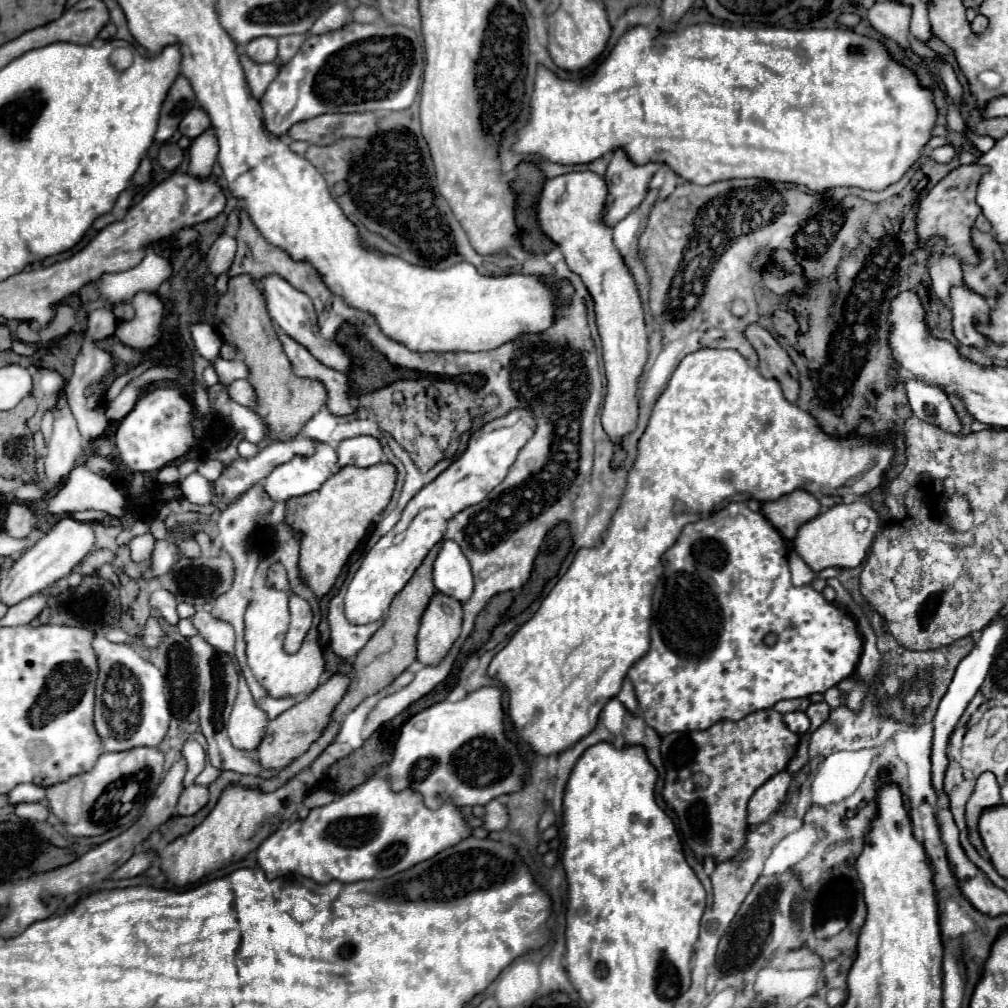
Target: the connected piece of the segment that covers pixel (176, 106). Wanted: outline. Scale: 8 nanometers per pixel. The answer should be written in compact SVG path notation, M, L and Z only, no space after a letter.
M178 76L174 84L168 90L168 96L162 104L160 120L158 120L158 130L156 130L156 142L166 142L178 128L180 120L184 118L186 112L190 112L196 106L196 96L194 90L188 82L186 76Z

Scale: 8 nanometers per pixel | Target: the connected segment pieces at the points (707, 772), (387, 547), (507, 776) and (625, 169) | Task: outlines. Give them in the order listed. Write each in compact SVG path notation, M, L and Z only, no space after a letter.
M772 708L748 714L738 722L720 722L706 730L680 732L680 734L674 732L662 738L660 752L666 766L666 784L662 796L676 812L678 830L682 832L686 846L690 846L690 850L696 856L712 856L716 862L722 862L730 858L730 854L734 854L738 846L742 846L742 838L748 828L746 804L750 796L766 780L786 770L788 762L798 752L798 742L800 742L800 734L788 730L782 720L782 714L778 714Z
M514 408L506 416L484 424L470 438L466 452L406 504L400 522L368 550L348 584L344 616L350 624L370 624L384 616L392 598L406 586L432 546L444 538L446 522L464 508L482 502L504 480L530 434L534 434L534 416L526 408Z
M484 686L458 702L438 702L402 726L394 758L382 776L394 792L410 788L422 794L432 810L448 800L458 806L476 806L510 794L522 786L526 766L516 746L506 740L502 718L502 692L496 686Z
M616 150L612 154L604 176L610 188L602 214L602 222L606 226L616 226L622 218L626 218L634 208L640 206L648 192L648 182L658 168L660 164L652 162L644 166L634 166L622 150Z

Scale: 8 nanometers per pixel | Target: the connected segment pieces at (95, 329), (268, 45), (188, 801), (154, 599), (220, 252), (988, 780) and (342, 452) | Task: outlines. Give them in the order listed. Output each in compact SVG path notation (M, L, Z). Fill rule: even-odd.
M98 308L98 310L90 312L86 342L96 342L96 340L104 340L104 338L112 336L116 332L116 326L118 326L118 320L112 314L112 310Z
M262 36L262 38L254 38L252 42L248 42L244 46L244 54L248 58L252 58L254 62L258 64L266 64L266 62L274 62L276 58L276 46L278 42L274 38L268 38L268 36Z
M190 786L186 788L182 794L180 794L180 800L178 800L178 814L182 816L192 816L196 814L200 808L204 808L208 804L208 788L204 786Z
M152 590L150 592L150 606L156 610L156 614L160 618L164 618L168 624L176 624L178 622L178 614L176 614L176 598L168 592L168 590Z
M228 234L218 236L218 240L212 244L212 248L208 250L208 256L206 256L208 272L214 274L214 276L226 274L230 270L230 266L232 266L234 254L236 254L234 238L228 236Z
M984 772L976 780L976 788L974 788L974 792L966 804L966 822L968 822L968 830L970 830L970 842L976 848L982 846L980 836L976 832L976 824L978 824L982 810L998 806L1000 802L1002 802L1002 798L1000 798L1000 786L996 782L996 776L992 772Z
M356 436L342 440L338 446L338 464L340 468L344 466L374 466L382 462L382 446L376 438L372 436Z

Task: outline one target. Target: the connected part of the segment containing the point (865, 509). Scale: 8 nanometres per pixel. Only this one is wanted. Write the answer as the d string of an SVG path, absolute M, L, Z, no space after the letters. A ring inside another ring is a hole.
M852 502L852 504L836 504L834 508L820 512L818 516L814 516L812 520L804 522L798 528L796 538L792 540L794 552L816 572L824 570L824 568L856 568L860 566L860 562L866 558L876 534L880 530L880 520L878 520L878 512L866 504L866 502ZM866 516L870 520L870 526L866 532L856 532L854 530L854 520Z

